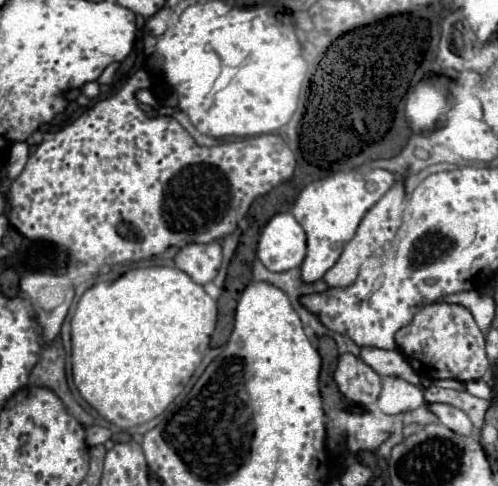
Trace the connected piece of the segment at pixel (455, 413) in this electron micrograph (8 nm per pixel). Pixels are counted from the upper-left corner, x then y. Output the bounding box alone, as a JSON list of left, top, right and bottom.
[431,405,471,435]

